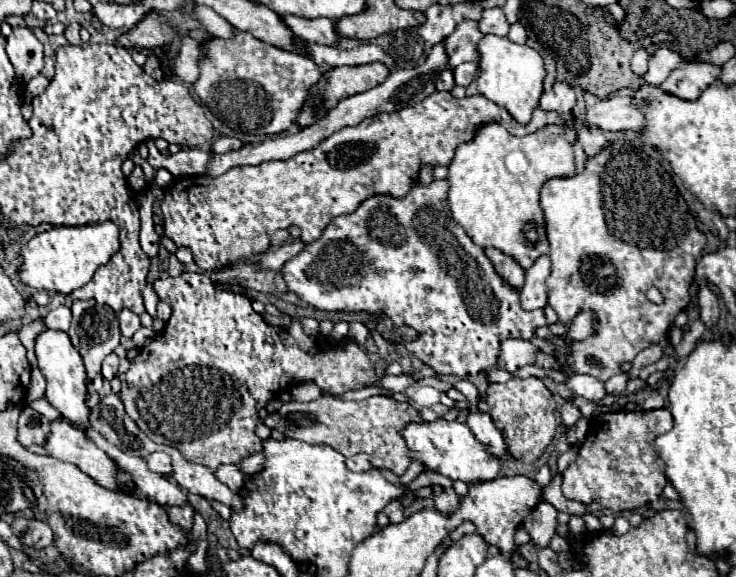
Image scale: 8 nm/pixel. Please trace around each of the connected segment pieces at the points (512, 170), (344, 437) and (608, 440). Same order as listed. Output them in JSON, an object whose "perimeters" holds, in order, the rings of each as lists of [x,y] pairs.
{"perimeters":[[[[499,123],[483,125],[471,143],[463,143],[457,147],[455,159],[449,165],[449,209],[451,217],[457,225],[465,229],[465,233],[473,239],[475,245],[487,249],[495,247],[505,255],[513,257],[523,269],[529,269],[537,257],[549,253],[549,241],[545,235],[543,209],[539,205],[539,189],[545,181],[555,177],[573,177],[575,161],[573,147],[565,139],[565,131],[559,125],[545,125],[543,129],[527,135],[513,137]]],[[[321,395],[311,403],[283,403],[275,413],[265,419],[265,425],[297,441],[325,443],[345,457],[351,457],[355,453],[367,453],[373,467],[385,467],[391,469],[395,475],[403,475],[411,465],[411,459],[399,431],[401,427],[405,427],[405,423],[411,423],[415,419],[421,419],[419,411],[415,411],[409,403],[399,403],[391,397],[381,395],[363,401],[339,401],[335,397]]],[[[669,409],[613,411],[591,419],[587,439],[577,461],[563,473],[563,495],[585,505],[597,501],[611,511],[633,511],[657,501],[667,485],[665,465],[655,449],[655,439],[673,427]]]]}

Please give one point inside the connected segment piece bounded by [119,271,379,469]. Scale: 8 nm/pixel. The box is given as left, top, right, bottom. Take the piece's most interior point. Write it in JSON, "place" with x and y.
{"place":[216,361]}

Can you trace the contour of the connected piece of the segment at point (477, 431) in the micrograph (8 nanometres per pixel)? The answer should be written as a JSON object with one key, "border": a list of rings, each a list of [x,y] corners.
{"border":[[[469,413],[467,425],[471,427],[471,433],[477,441],[483,445],[491,445],[491,455],[497,459],[503,459],[507,455],[507,445],[503,439],[503,433],[493,425],[491,417],[487,413]]]}

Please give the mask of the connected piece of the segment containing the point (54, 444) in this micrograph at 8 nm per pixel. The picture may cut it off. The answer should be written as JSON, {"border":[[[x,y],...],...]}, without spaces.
{"border":[[[61,419],[53,421],[45,449],[55,459],[75,463],[99,485],[111,491],[121,489],[117,479],[117,463],[105,451],[101,451],[81,429]]]}

